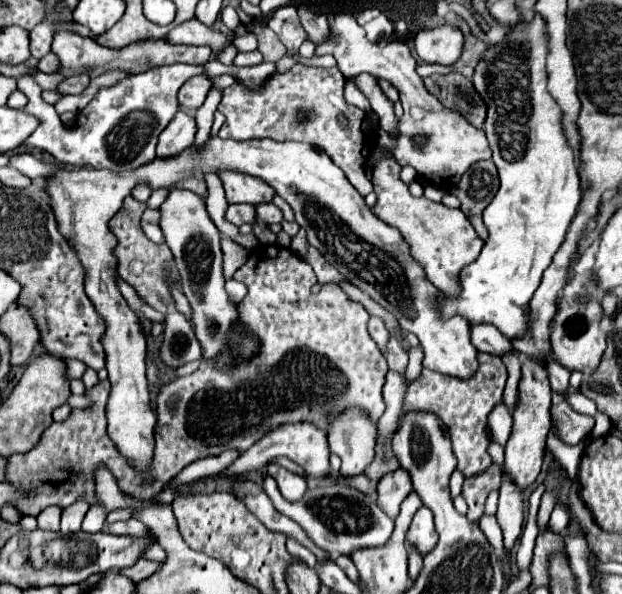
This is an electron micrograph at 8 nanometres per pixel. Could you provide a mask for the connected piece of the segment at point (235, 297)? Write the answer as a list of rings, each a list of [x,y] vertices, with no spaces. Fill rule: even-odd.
[[[230,279],[230,281],[226,281],[226,293],[230,295],[230,301],[234,305],[238,305],[246,297],[246,287],[244,287],[244,283],[238,283],[238,281]]]

